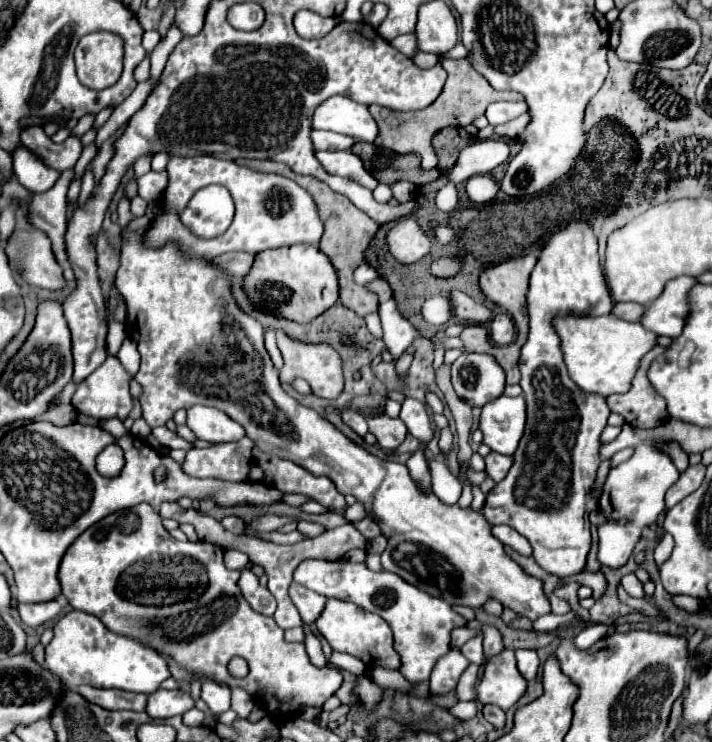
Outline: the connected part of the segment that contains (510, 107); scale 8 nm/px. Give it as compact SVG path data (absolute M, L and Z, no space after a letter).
M497 101L487 107L485 117L489 121L511 121L527 111L525 101Z

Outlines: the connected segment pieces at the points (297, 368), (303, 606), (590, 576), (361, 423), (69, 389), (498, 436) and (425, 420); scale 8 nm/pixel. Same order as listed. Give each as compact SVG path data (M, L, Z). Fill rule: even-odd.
M283 331L277 333L277 347L283 355L283 369L279 371L283 383L291 383L295 377L303 377L315 395L325 397L325 399L335 399L341 389L343 389L343 373L341 373L341 359L333 351L333 347L323 347L323 345L311 345L307 347L305 343L293 343L291 337L287 337Z
M291 583L289 595L291 595L295 607L297 607L299 613L301 613L303 623L309 623L309 625L313 625L315 619L319 619L319 615L321 615L323 609L325 609L325 603L327 603L327 597L317 595L317 593L305 589L305 587L299 585L299 583Z
M585 571L585 573L579 573L579 575L562 579L564 585L572 581L577 581L577 583L581 583L581 585L591 587L595 601L601 599L601 597L605 595L605 591L607 591L607 579L605 579L605 575L603 575L601 571Z
M347 409L347 411L343 413L343 421L345 421L357 435L361 435L361 437L367 433L367 419L365 419L365 415L361 415L359 411Z
M71 381L65 389L63 389L63 397L57 401L57 407L53 407L53 409L49 409L45 415L41 415L41 417L37 417L37 419L45 419L45 421L51 421L53 425L69 425L69 423L73 423L75 419L77 419L77 411L75 411L75 407L71 405L71 395L73 395L73 391L75 391L75 383Z
M507 397L487 403L481 411L479 429L483 433L483 443L491 447L491 451L501 455L513 455L519 439L523 437L527 421L527 405L525 397Z
M407 399L401 409L401 421L407 425L407 429L413 437L417 437L419 441L425 441L425 443L431 441L431 437L433 437L431 419L427 413L427 407L421 401ZM409 403L415 403L415 405L409 407Z

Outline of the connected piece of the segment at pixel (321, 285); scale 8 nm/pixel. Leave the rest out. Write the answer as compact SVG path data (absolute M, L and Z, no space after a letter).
M291 245L255 255L255 263L243 279L243 293L249 303L263 311L295 323L309 323L339 299L337 275L331 261L317 245Z

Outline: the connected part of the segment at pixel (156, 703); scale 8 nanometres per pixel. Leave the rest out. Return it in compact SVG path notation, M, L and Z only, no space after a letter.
M157 689L147 701L147 713L153 719L167 719L167 717L183 715L185 711L193 707L195 707L195 701L191 699L191 695L183 693L181 689L175 689L175 691Z

